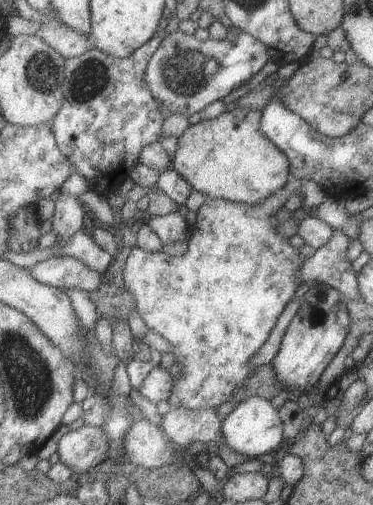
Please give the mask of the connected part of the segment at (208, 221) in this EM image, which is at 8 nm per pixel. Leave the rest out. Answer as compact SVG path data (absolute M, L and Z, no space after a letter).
M282 189L279 193L274 193L273 196L269 196L265 201L255 205L249 205L245 202L229 201L223 198L209 197L197 213L196 222L193 224L192 236L189 239L188 249L182 256L171 256L163 251L153 253L139 247L137 244L131 245L131 251L123 270L125 287L131 293L135 294L137 298L137 311L141 315L142 321L145 321L151 330L169 341L171 346L175 349L175 351L173 351L175 362L181 364L181 369L183 369L183 373L177 376L174 392L168 401L171 408L181 407L190 410L199 408L217 409L221 403L231 401L234 391L240 388L254 372L254 369L249 366L251 357L261 349L261 345L267 343L267 339L269 339L273 327L277 325L281 313L285 311L287 303L293 299L293 295L297 293L299 285L302 284L300 280L302 275L300 272L302 271L305 260L299 255L299 249L289 243L289 238L285 238L281 235L279 225L281 225L282 222L277 219L277 211L279 211L281 207L285 207L285 201L288 197L289 196L284 195Z

